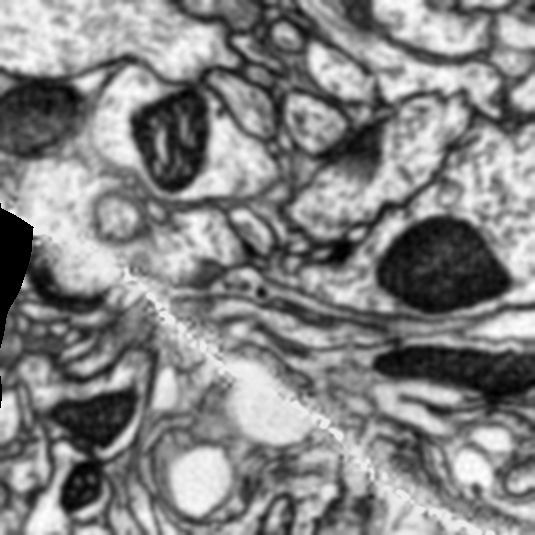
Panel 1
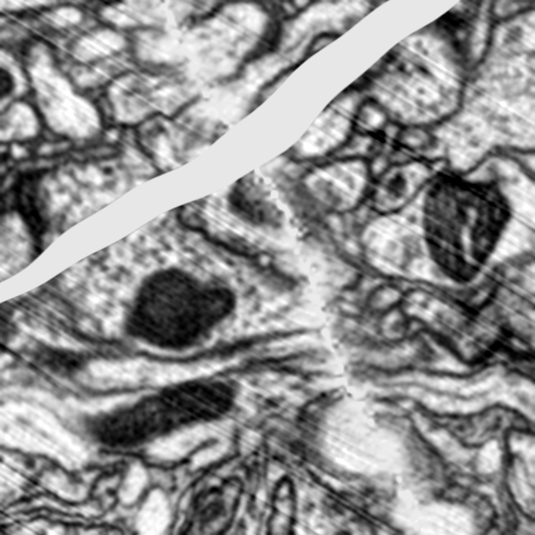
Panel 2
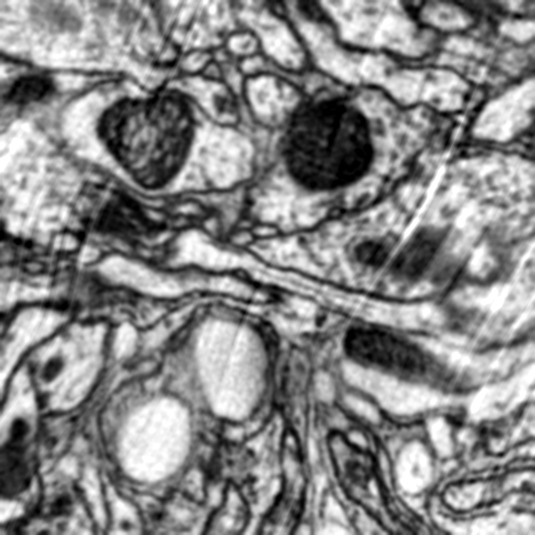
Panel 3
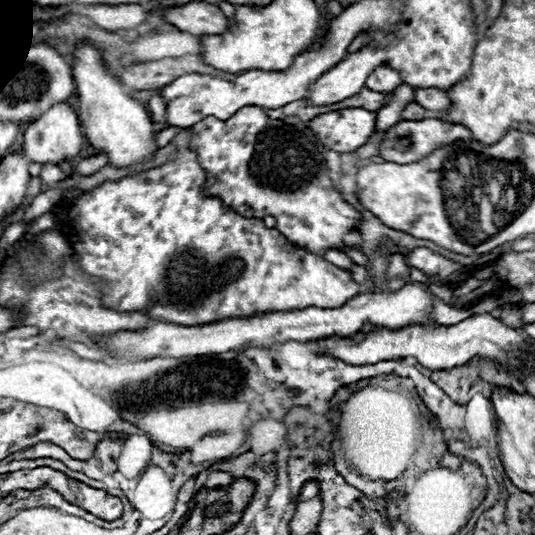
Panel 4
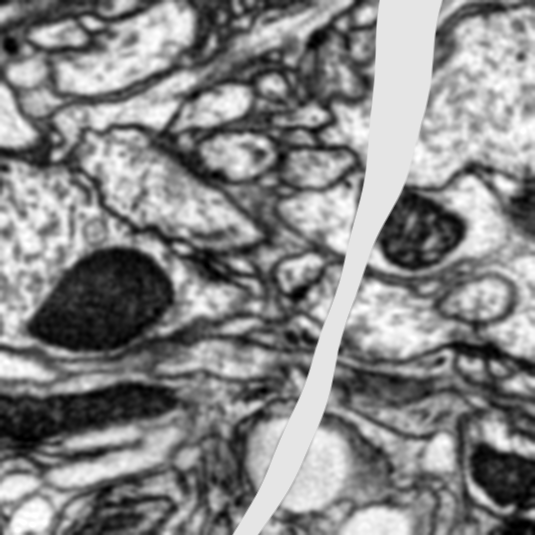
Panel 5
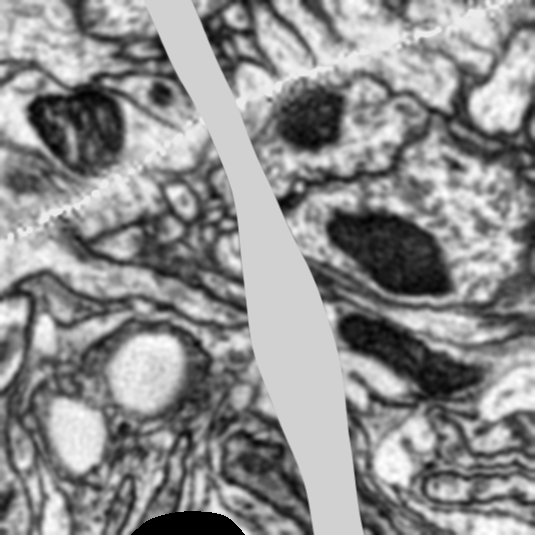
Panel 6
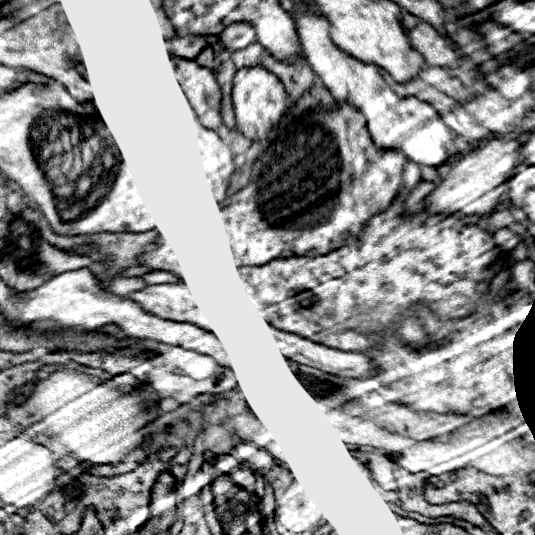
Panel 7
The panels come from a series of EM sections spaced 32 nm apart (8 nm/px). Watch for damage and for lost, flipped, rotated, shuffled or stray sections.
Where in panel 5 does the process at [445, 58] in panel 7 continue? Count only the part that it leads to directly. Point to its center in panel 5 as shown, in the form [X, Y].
[55, 35]

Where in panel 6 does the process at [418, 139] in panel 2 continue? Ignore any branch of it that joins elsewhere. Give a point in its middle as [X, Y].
[148, 49]

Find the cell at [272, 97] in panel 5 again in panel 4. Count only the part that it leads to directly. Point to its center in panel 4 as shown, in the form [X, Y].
[382, 79]

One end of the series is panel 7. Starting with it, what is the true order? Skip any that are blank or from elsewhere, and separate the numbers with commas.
7, 3, 4, 2, 6, 1, 5

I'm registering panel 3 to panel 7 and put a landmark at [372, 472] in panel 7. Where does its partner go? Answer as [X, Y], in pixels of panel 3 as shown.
[434, 446]

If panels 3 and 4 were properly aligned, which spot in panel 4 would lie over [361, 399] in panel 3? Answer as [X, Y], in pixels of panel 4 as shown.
[216, 439]

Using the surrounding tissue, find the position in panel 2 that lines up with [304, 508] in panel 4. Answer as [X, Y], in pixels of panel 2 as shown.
[281, 505]

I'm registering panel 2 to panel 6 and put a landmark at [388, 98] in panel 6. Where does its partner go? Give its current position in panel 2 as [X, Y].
[173, 121]

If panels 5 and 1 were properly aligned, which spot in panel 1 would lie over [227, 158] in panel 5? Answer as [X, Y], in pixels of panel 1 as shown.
[322, 132]

